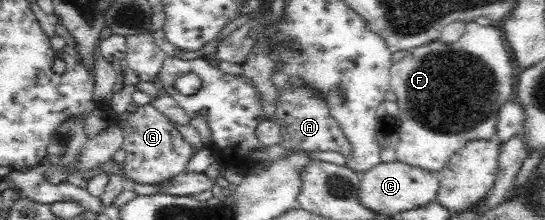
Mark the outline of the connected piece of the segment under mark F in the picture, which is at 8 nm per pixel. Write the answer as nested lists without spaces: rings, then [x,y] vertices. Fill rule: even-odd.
[[[475,21],[464,22],[464,32],[454,44],[431,41],[411,51],[410,55],[393,63],[389,72],[391,89],[395,92],[402,119],[395,160],[426,172],[439,173],[465,142],[493,138],[498,111],[513,97],[517,70],[498,24],[483,26]]]

